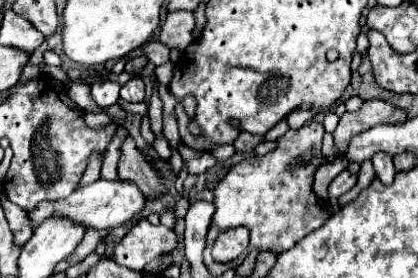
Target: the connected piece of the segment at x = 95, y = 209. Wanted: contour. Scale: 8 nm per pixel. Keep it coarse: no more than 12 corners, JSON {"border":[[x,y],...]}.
{"border":[[99,178],[63,200],[41,202],[33,228],[53,214],[113,230],[143,212],[135,182]]}

